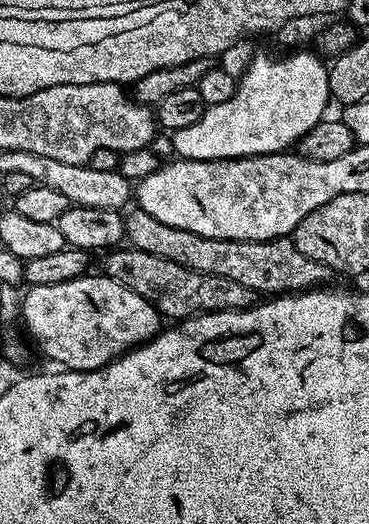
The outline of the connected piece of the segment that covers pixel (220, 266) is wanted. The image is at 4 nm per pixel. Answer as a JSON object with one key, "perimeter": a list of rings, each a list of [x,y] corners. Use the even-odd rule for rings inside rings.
{"perimeter":[[[133,210],[124,216],[124,234],[127,243],[146,254],[158,254],[158,258],[166,258],[170,262],[178,262],[178,266],[186,266],[190,270],[198,270],[202,274],[218,274],[218,278],[231,278],[233,282],[242,282],[242,286],[250,286],[257,294],[291,294],[307,292],[313,288],[328,286],[333,283],[334,273],[330,266],[322,266],[322,262],[314,262],[314,258],[306,258],[302,250],[290,238],[279,240],[219,240],[206,238],[202,234],[194,234],[190,230],[178,230],[178,226],[166,226],[166,222],[158,222],[150,214]]]}

